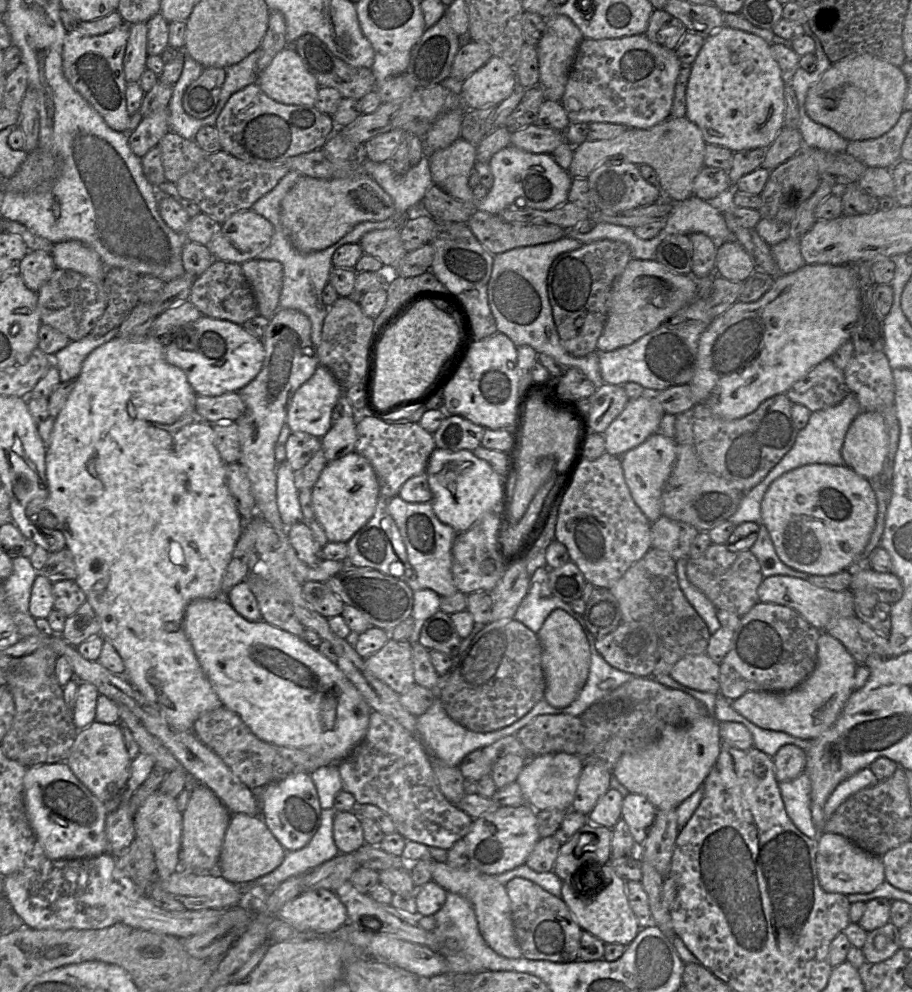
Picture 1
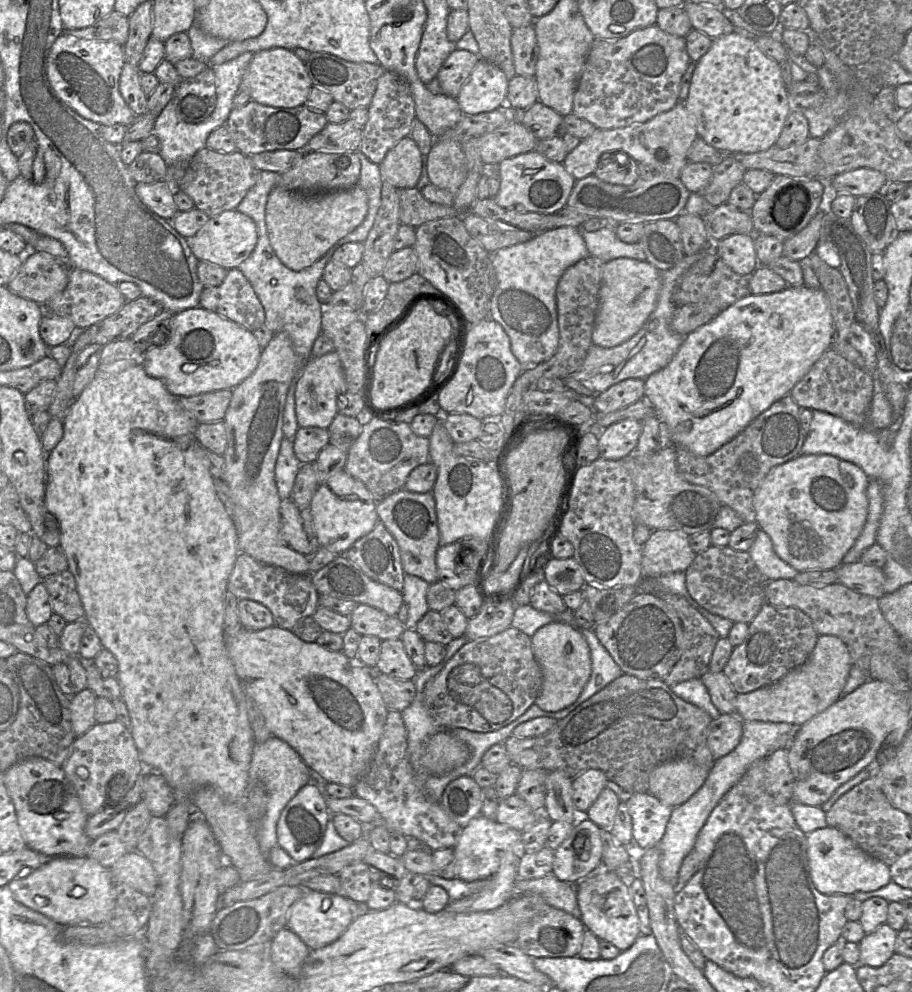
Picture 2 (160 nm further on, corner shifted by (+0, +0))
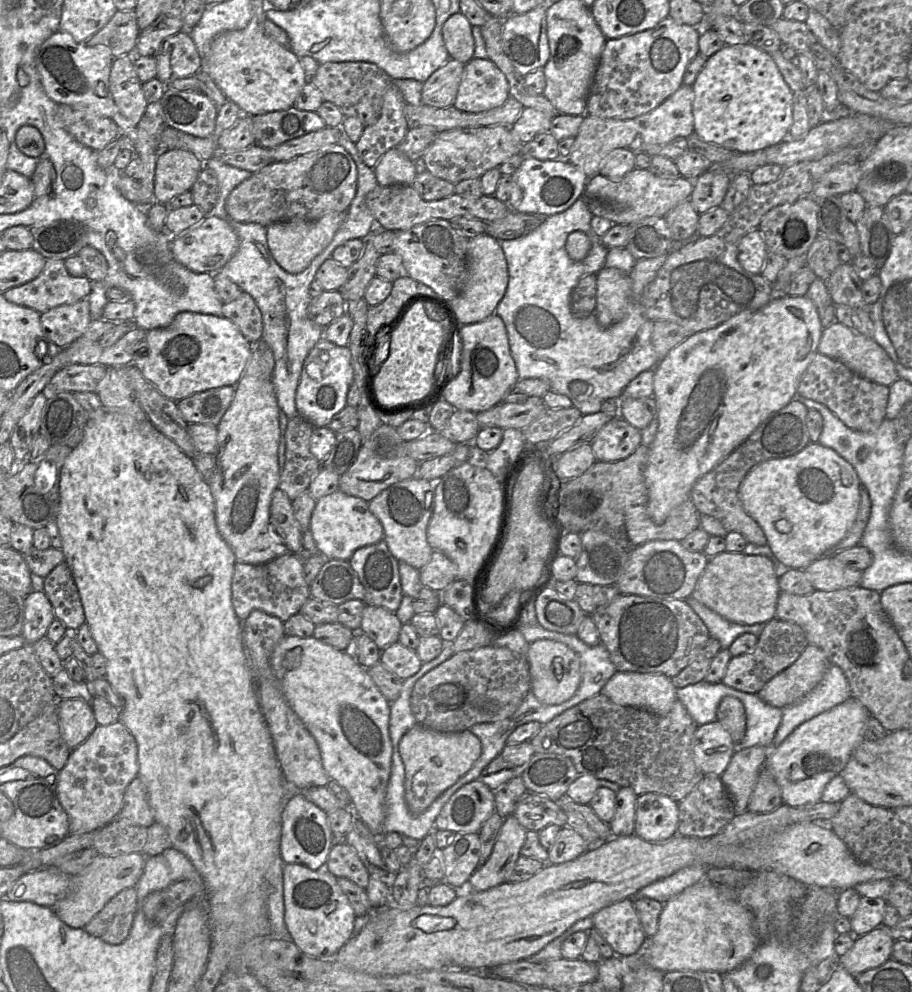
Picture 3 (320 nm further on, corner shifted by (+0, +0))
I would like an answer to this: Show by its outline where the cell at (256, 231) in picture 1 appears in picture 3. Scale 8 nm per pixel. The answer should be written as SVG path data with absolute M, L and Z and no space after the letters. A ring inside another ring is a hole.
M206 216L198 225L178 236L171 236L171 251L175 260L195 273L217 273L235 255L239 239L231 226L216 216Z

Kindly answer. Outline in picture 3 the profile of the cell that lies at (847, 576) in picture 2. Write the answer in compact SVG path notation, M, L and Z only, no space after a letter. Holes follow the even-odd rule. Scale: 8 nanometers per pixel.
M823 556L804 569L815 590L835 591L859 586L862 571L851 569L833 556Z

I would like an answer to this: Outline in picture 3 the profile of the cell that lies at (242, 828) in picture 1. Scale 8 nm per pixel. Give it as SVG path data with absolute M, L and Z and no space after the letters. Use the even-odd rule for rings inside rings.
M283 864L283 901L286 937L303 953L318 959L335 957L353 936L355 911L337 883L337 877L325 868L312 870L302 864Z

